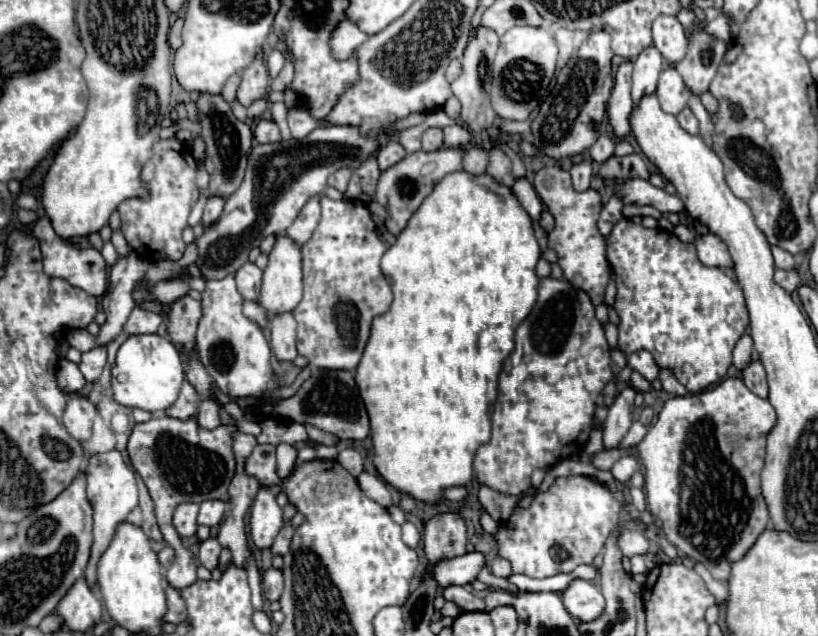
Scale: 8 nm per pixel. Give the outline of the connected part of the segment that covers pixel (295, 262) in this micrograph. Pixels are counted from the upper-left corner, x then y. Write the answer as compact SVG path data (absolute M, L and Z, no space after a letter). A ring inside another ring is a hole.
M281 234L269 252L259 304L271 316L273 312L291 312L299 304L301 296L301 246Z

